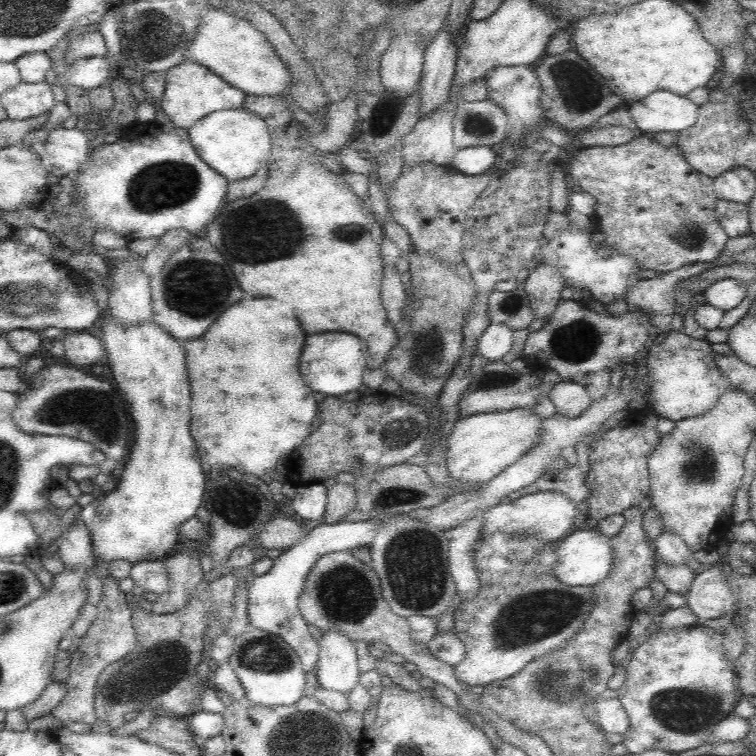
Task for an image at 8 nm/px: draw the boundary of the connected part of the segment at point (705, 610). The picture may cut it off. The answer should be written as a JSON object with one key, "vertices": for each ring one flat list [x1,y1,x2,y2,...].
{"vertices":[[717,562,697,572,690,590,685,592,686,604,697,616,697,624,733,613,734,593,730,589,729,577]]}

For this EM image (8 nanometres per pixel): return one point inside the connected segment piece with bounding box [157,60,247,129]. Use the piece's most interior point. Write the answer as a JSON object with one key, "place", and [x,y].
{"place":[193,91]}

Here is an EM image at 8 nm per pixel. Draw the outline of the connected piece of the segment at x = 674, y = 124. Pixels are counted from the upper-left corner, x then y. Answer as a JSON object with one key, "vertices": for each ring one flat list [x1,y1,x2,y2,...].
{"vertices":[[666,90,652,92,627,107,638,130,642,132,679,133,694,126,698,120,699,106,696,103]]}

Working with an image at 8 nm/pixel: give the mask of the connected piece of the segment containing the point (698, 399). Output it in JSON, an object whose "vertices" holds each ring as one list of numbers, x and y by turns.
{"vertices":[[684,331,660,332,649,348,648,373,650,386,646,389,647,406,656,410,659,417,679,420,700,416,718,402,723,393,735,387,728,375,718,366,711,343,686,335]]}

